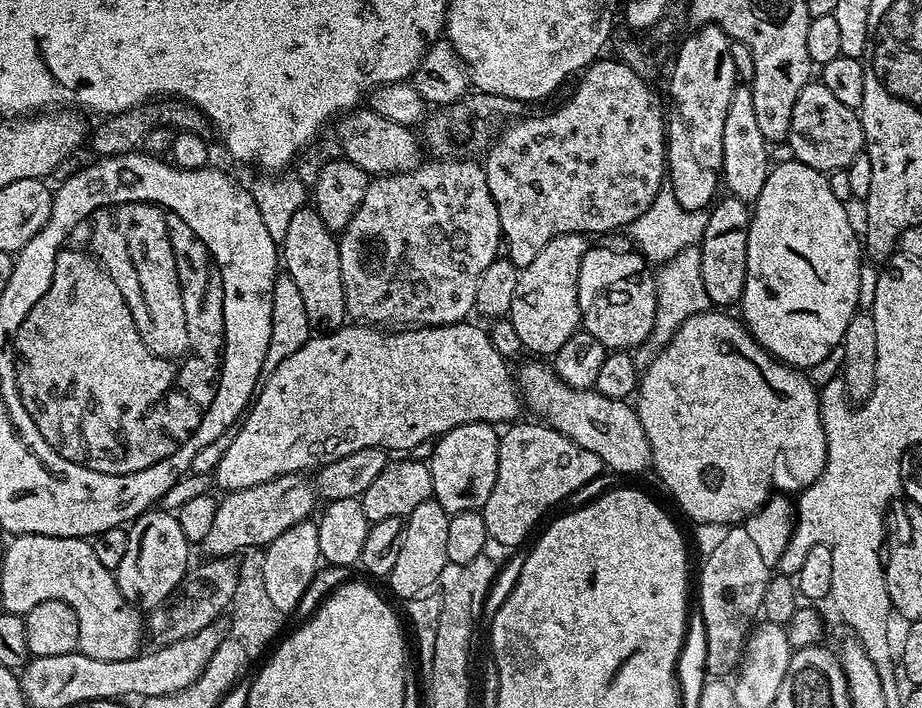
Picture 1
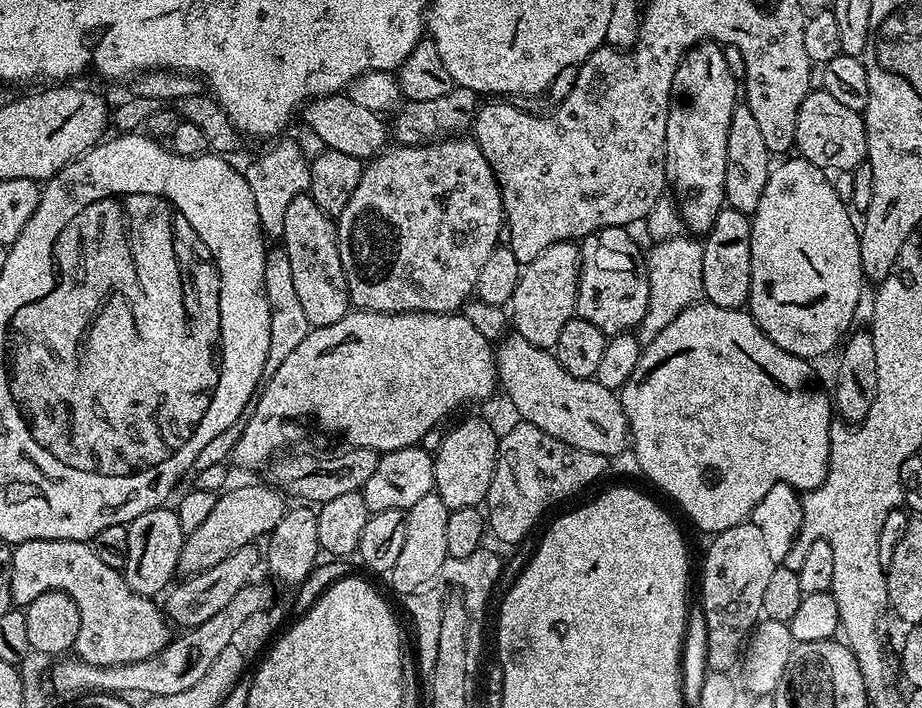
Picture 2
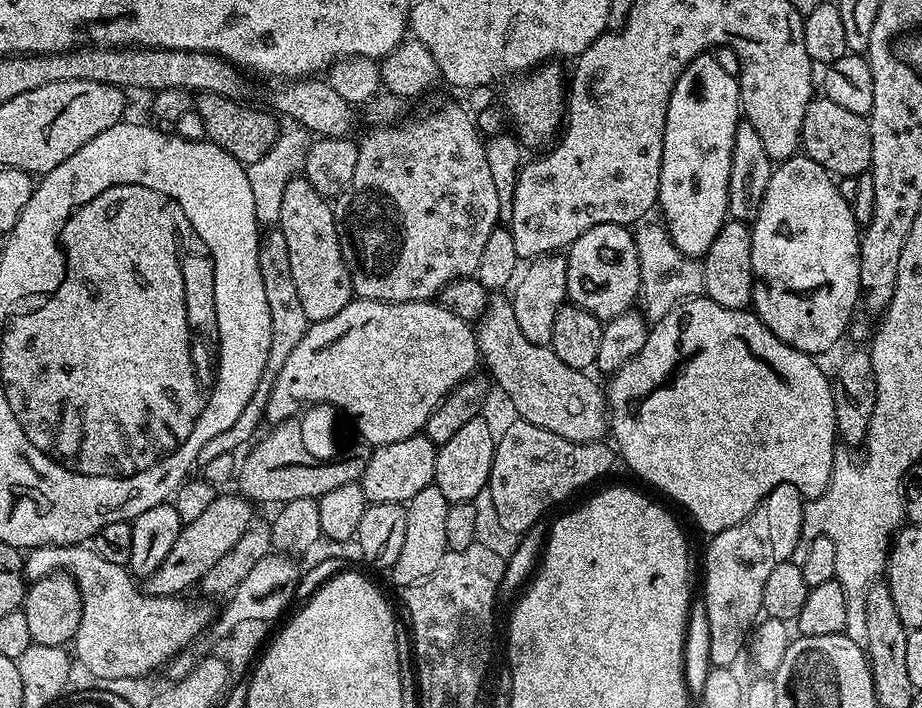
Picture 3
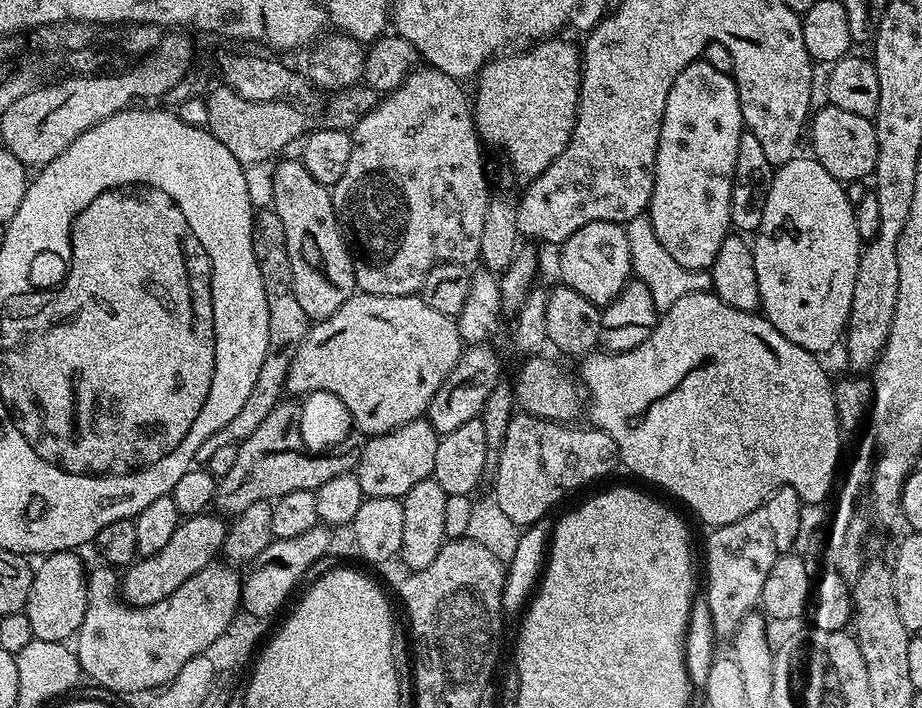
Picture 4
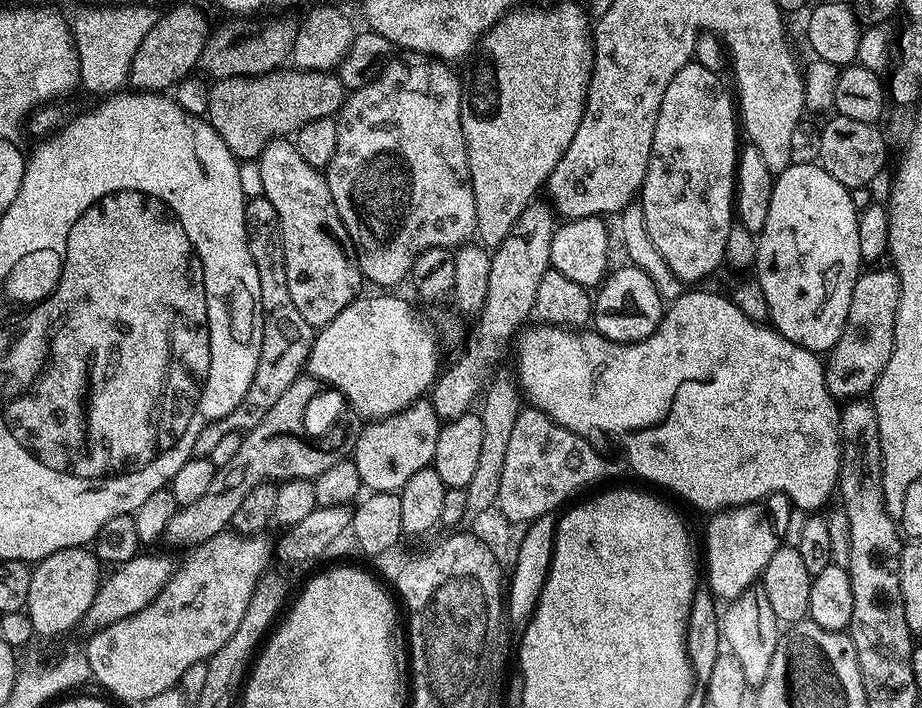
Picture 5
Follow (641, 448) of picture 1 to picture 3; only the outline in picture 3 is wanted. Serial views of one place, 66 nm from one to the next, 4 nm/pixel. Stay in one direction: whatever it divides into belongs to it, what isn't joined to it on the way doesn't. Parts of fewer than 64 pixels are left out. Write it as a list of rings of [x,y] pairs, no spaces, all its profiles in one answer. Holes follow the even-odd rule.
[[[489,295],[484,313],[475,321],[474,331],[483,367],[488,367],[487,375],[494,381],[495,387],[497,384],[508,395],[508,400],[519,419],[534,426],[542,426],[542,430],[550,430],[550,434],[558,434],[562,438],[583,444],[595,440],[603,441],[609,435],[610,409],[605,389],[601,385],[599,388],[588,377],[587,371],[566,366],[566,362],[562,362],[562,358],[558,358],[558,354],[554,354],[549,345],[532,344],[530,338],[522,334],[522,326],[518,326],[518,318],[514,318],[514,306],[507,295]]]

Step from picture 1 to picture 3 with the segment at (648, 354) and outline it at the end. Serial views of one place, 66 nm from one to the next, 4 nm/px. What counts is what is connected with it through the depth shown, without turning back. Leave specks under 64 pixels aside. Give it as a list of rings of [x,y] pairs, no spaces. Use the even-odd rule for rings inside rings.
[[[641,223],[635,229],[634,235],[640,271],[639,299],[642,304],[644,300],[642,315],[645,320],[655,322],[666,318],[666,314],[670,314],[670,310],[674,310],[674,306],[678,306],[684,300],[704,295],[704,266],[697,257],[682,254],[678,246],[674,246],[663,223],[648,223]]]

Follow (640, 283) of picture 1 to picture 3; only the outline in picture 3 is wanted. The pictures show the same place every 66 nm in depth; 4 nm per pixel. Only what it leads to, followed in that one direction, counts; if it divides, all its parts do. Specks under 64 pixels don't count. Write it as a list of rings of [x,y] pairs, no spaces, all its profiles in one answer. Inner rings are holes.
[[[603,224],[586,230],[566,249],[566,274],[564,287],[566,296],[571,303],[577,304],[582,310],[594,314],[601,322],[618,318],[618,314],[629,311],[632,303],[637,303],[640,295],[640,271],[638,270],[638,250],[635,235],[623,224]]]

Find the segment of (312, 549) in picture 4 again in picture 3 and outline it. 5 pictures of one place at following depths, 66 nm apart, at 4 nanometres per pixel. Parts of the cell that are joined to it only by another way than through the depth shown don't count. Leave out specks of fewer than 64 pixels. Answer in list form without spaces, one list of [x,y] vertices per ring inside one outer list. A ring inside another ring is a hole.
[[[269,554],[250,569],[250,574],[238,582],[238,586],[227,597],[224,609],[219,609],[218,615],[210,625],[211,639],[217,641],[230,634],[234,626],[247,619],[260,619],[265,622],[276,620],[284,611],[289,611],[288,603],[293,603],[296,595],[296,582],[302,575],[302,568],[295,564],[288,554]]]

